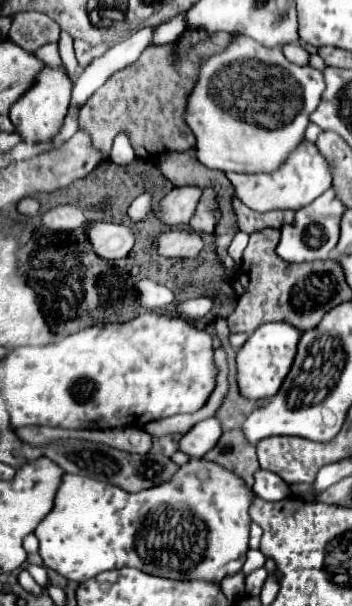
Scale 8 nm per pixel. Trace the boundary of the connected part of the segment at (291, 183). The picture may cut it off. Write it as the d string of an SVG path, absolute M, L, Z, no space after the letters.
M302 142L288 160L270 174L226 174L236 190L236 198L240 198L246 206L256 212L270 212L270 210L300 210L314 202L322 192L332 188L332 166L320 154L316 144Z

